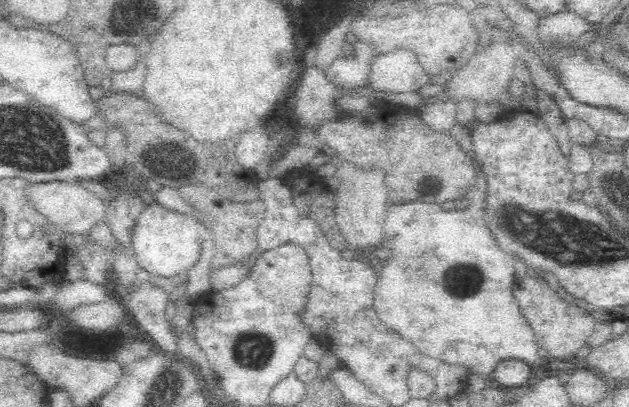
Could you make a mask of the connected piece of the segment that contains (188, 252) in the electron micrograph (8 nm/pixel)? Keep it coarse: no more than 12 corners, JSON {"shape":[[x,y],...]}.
{"shape":[[154,201],[136,219],[129,261],[152,275],[188,271],[200,255],[194,219]]}

